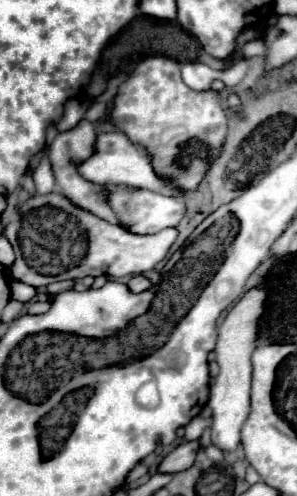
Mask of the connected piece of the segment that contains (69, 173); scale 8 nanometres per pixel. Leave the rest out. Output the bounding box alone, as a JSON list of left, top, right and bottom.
[48,120,118,224]

